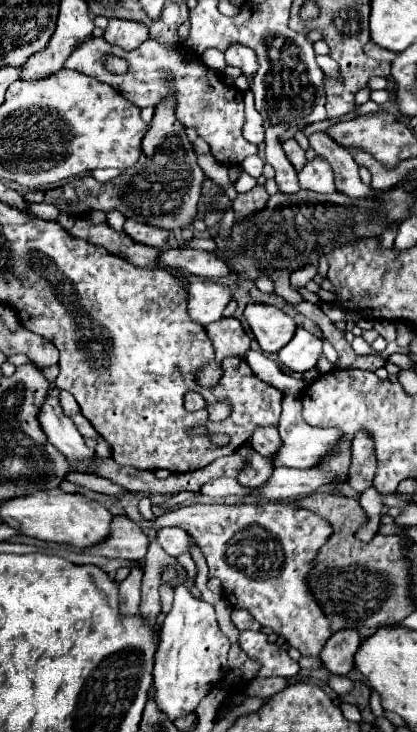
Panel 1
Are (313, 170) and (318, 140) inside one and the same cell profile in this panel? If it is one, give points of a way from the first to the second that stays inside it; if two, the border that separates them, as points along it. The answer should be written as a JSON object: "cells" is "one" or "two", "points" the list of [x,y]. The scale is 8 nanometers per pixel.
{"cells":"two","points":[[316,155],[319,155],[319,158],[326,159],[326,161],[330,163],[331,170],[334,170],[335,186],[337,190]]}

